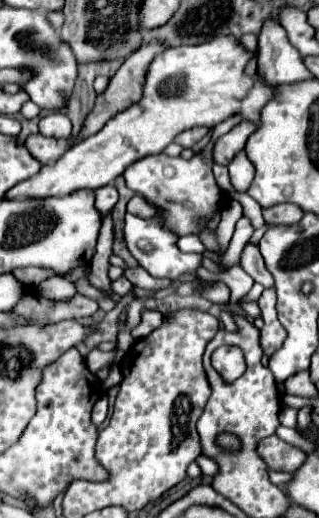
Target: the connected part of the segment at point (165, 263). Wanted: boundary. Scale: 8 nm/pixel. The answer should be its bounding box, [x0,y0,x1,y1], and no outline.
[125,214,201,280]

